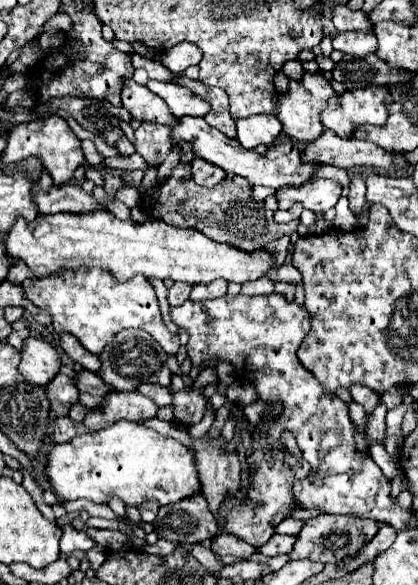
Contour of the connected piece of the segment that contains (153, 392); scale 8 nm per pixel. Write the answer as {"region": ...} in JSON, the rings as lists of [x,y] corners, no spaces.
{"region":[[[141,383],[141,387],[137,387],[139,393],[143,393],[145,397],[153,399],[157,403],[157,407],[165,407],[171,405],[171,391],[167,387],[161,385],[149,385],[149,383]]]}

